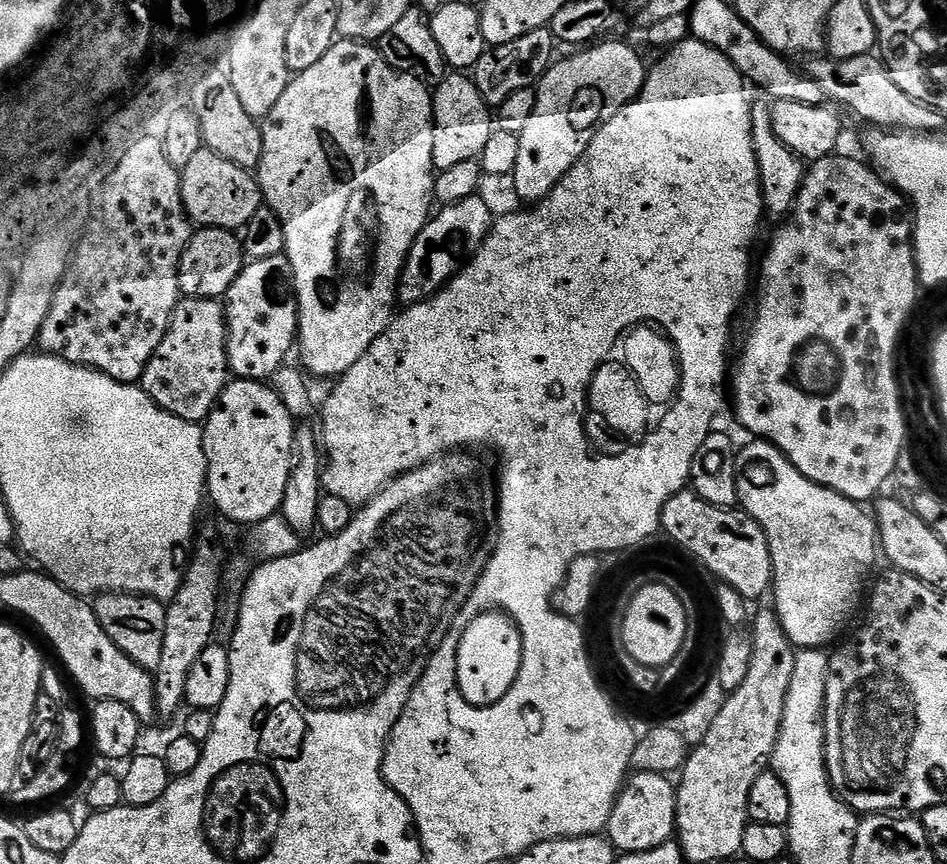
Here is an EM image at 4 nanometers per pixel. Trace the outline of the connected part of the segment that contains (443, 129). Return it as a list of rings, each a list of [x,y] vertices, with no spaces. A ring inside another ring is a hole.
[[[448,74],[432,92],[432,125],[434,126],[434,158],[436,172],[450,170],[462,162],[479,160],[490,134],[494,131],[494,116],[490,105],[482,98],[475,79],[468,74]]]

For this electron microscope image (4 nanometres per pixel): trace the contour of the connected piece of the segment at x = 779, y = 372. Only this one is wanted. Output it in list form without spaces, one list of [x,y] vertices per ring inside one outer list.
[[[833,154],[815,161],[805,171],[804,180],[800,183],[800,192],[796,196],[796,205],[791,210],[790,215],[783,221],[784,224],[772,236],[772,241],[768,244],[768,253],[764,256],[764,265],[760,268],[760,297],[756,300],[756,321],[752,324],[752,329],[748,332],[748,341],[744,344],[744,353],[740,356],[740,361],[736,364],[736,373],[731,373],[730,376],[730,400],[736,403],[736,416],[740,419],[740,424],[748,432],[753,432],[753,437],[767,440],[775,448],[780,448],[786,454],[786,458],[792,463],[798,471],[806,478],[810,478],[816,484],[826,486],[830,490],[834,490],[838,494],[842,494],[846,498],[857,502],[871,501],[873,498],[881,495],[880,487],[884,483],[891,481],[895,474],[895,467],[898,466],[899,456],[905,452],[906,444],[904,444],[904,429],[906,422],[900,419],[900,412],[896,404],[896,392],[892,382],[892,345],[896,337],[897,328],[900,327],[900,321],[904,318],[904,313],[908,310],[908,305],[912,302],[913,295],[913,276],[912,276],[912,261],[916,257],[914,251],[914,241],[912,239],[913,217],[910,215],[909,201],[905,200],[879,172],[873,170],[863,159],[851,160],[848,156],[840,156],[841,154]]]

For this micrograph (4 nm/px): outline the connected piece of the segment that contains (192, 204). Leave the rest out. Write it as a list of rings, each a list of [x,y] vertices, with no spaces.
[[[205,147],[194,154],[192,161],[182,169],[180,185],[184,209],[188,212],[188,219],[196,226],[240,230],[262,207],[257,177],[249,169],[238,166]]]

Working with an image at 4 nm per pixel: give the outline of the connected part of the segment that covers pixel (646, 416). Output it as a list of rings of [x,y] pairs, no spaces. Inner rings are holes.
[[[601,364],[592,379],[588,392],[589,409],[595,412],[594,418],[597,426],[587,429],[588,440],[596,452],[611,453],[611,455],[624,454],[627,447],[635,440],[644,436],[644,426],[652,416],[652,406],[641,392],[641,388],[627,368],[608,364]]]

